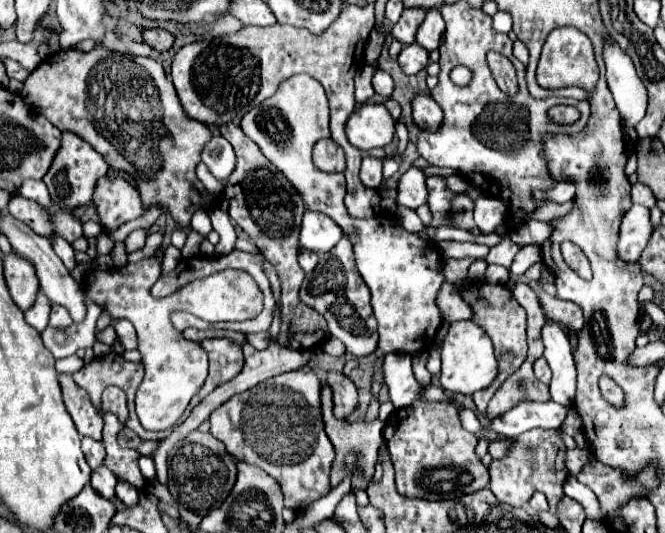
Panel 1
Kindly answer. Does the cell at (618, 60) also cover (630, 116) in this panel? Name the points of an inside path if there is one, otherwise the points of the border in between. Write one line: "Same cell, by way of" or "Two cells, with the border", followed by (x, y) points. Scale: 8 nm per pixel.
Same cell, by way of (627, 88)

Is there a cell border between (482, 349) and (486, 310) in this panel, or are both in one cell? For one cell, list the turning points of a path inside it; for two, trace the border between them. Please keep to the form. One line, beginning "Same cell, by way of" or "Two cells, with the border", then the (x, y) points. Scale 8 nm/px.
Two cells, with the border (471, 320), (478, 327), (481, 327), (492, 340), (495, 356), (499, 363), (497, 379), (490, 387), (476, 391), (472, 396)

